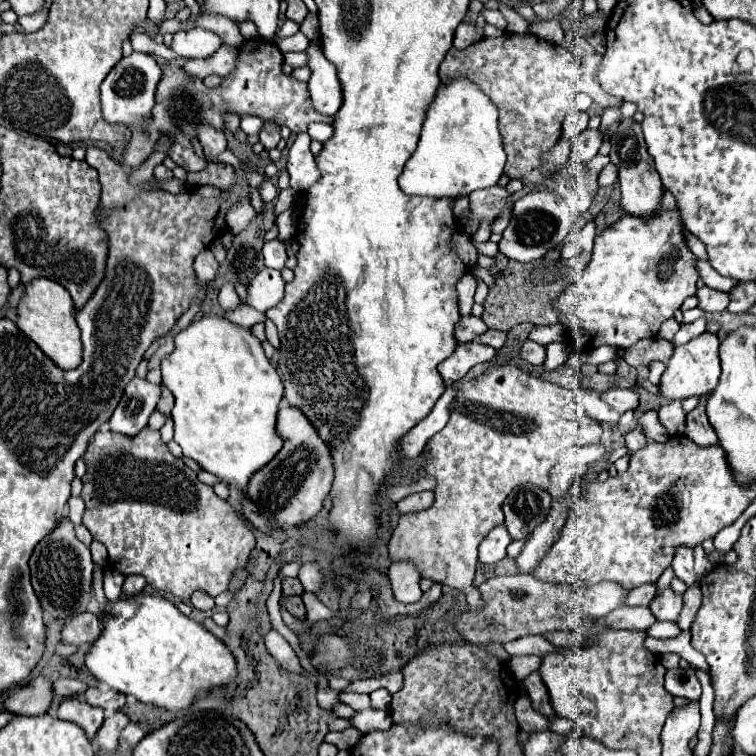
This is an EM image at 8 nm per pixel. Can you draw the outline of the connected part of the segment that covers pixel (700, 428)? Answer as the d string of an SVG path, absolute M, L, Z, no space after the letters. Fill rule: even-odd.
M704 394L698 398L698 406L686 416L686 436L692 438L700 446L712 446L716 444L716 430L708 422L706 416L706 404L710 394Z

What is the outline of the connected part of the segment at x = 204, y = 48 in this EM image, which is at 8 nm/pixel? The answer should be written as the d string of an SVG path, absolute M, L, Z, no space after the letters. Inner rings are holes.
M202 28L190 32L176 32L170 48L182 58L208 58L222 46L222 40Z

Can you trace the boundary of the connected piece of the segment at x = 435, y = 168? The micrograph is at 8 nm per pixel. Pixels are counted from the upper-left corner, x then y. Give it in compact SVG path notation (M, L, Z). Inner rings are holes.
M452 78L440 84L426 110L420 142L400 176L400 188L406 194L432 198L460 198L474 190L494 186L502 176L506 152L498 134L498 108L468 78Z

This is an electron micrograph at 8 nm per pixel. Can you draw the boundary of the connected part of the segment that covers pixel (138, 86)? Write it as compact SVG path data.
M132 52L130 56L122 58L106 76L106 80L100 86L102 92L102 114L110 124L126 124L132 126L140 122L142 118L150 116L150 110L154 106L154 92L156 84L160 80L162 72L152 54L144 52Z

